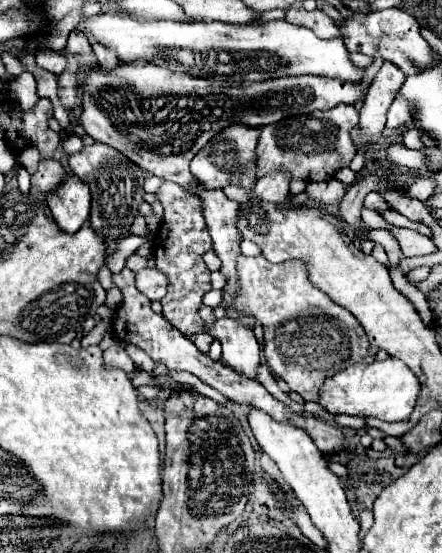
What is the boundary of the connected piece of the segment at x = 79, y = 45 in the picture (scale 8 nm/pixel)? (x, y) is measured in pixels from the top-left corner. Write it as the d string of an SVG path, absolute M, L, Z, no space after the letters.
M72 31L68 37L67 46L60 54L66 56L69 54L89 54L91 52L91 44L86 36L79 32Z

